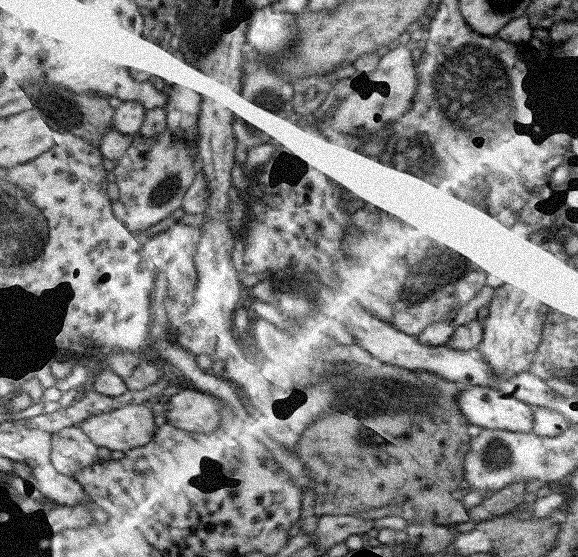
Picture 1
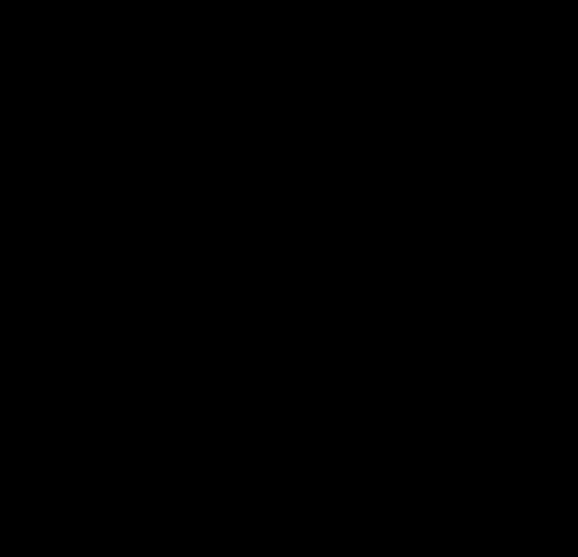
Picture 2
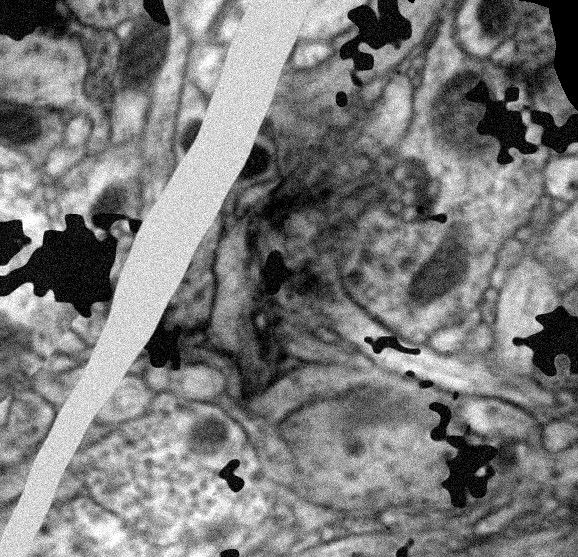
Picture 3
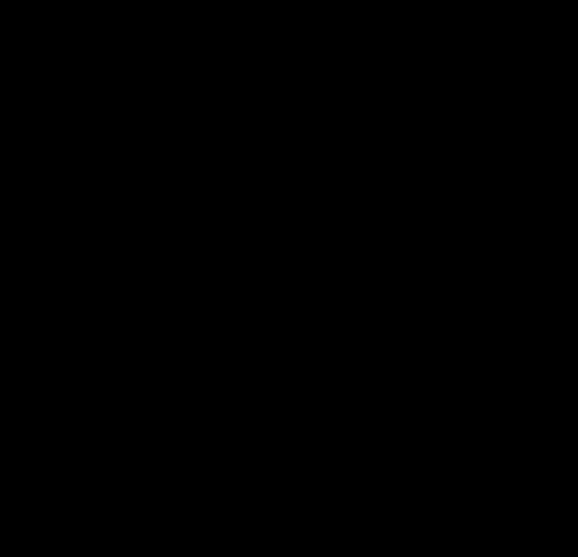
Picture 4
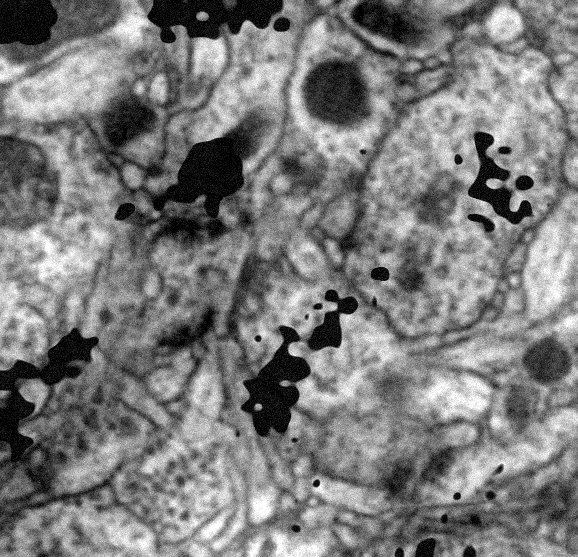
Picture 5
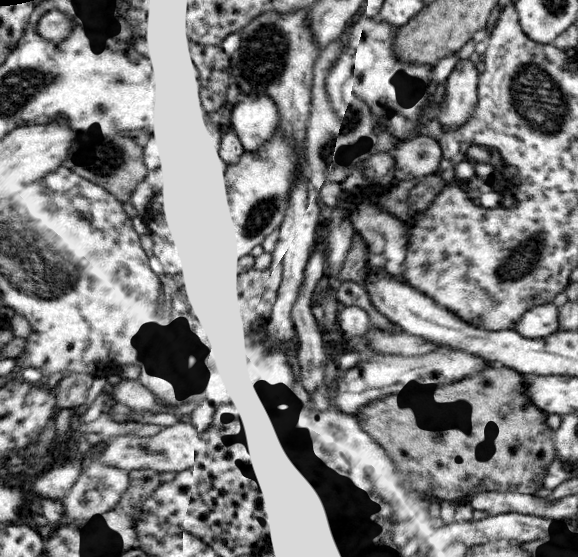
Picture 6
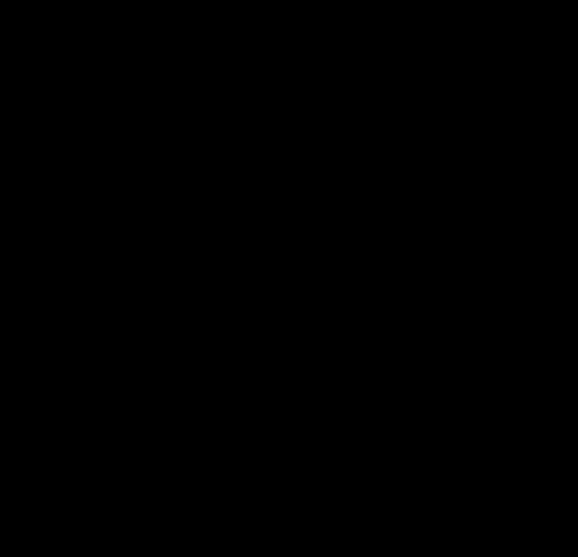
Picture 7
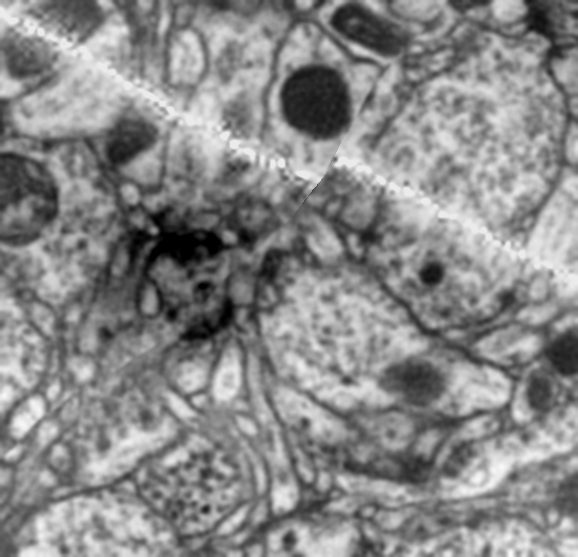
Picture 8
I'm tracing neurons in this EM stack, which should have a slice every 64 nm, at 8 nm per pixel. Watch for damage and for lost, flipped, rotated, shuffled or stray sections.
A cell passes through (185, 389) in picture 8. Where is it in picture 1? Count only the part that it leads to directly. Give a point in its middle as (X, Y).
(132, 426)

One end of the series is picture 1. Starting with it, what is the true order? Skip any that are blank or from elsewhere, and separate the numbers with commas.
1, 3, 6, 5, 8

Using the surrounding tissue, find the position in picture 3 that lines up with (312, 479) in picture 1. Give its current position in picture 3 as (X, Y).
(287, 466)

